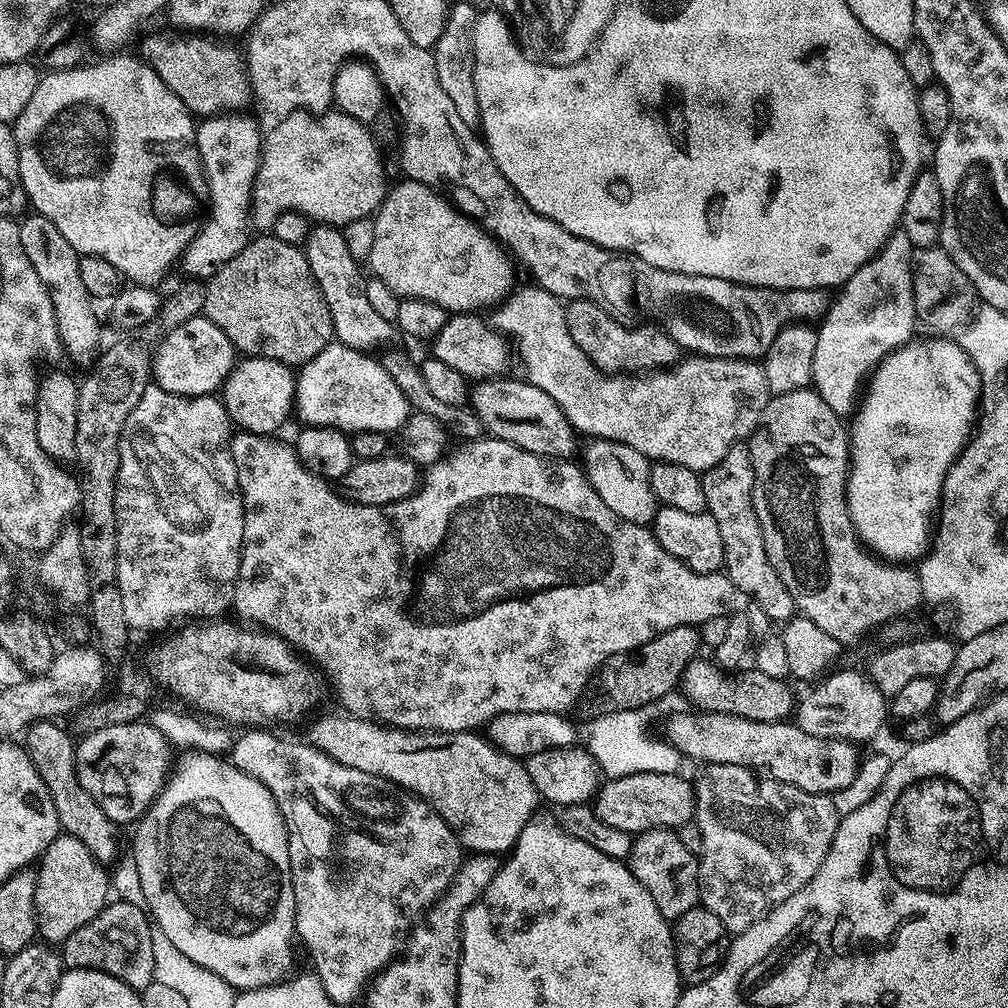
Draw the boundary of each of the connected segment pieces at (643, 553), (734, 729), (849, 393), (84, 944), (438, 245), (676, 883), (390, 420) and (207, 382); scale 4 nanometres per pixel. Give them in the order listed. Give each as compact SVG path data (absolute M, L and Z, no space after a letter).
M240 430L230 440L232 461L236 467L236 486L240 490L240 501L244 503L240 572L236 575L236 589L232 595L234 612L237 612L238 615L246 620L253 620L256 623L252 623L253 625L261 626L263 629L279 634L290 645L299 649L301 653L309 652L310 655L321 660L332 671L332 682L336 686L336 696L344 706L343 711L347 715L357 716L359 720L375 720L385 726L411 728L413 730L471 732L483 729L488 721L502 714L514 714L515 712L559 712L564 714L569 711L567 708L583 694L584 687L588 684L588 679L595 672L597 675L603 669L605 662L614 654L630 652L632 649L650 642L658 634L662 634L666 630L674 630L674 626L682 624L699 626L710 622L710 618L728 616L733 611L733 609L731 610L732 599L737 599L738 593L736 587L730 582L728 575L723 571L695 572L690 570L690 566L686 566L681 560L674 558L674 554L670 554L664 549L647 527L635 524L618 514L614 514L614 510L610 510L610 506L606 506L606 502L602 502L602 498L598 498L598 494L590 486L587 477L584 476L581 469L577 465L575 468L571 464L573 462L571 459L539 456L530 450L522 450L505 440L497 440L495 438L473 439L471 442L464 444L465 448L458 449L454 456L452 456L453 454L447 455L444 459L439 460L437 464L431 465L426 472L426 482L421 483L412 495L404 500L399 500L397 504L386 504L383 508L369 508L367 506L354 506L351 499L345 498L339 491L336 493L332 489L335 487L331 483L318 482L318 477L309 472L300 463L300 459L296 457L295 447L291 443L283 444L282 441L276 439L280 438L258 436L254 432Z
M688 710L688 713L686 714L676 714L670 722L668 734L667 737L672 741L675 748L678 749L681 757L688 759L689 756L692 760L700 760L699 762L705 762L707 764L737 764L743 768L751 768L753 770L761 770L760 768L765 768L765 770L768 771L765 773L770 774L771 779L781 780L790 786L798 786L807 792L822 792L825 794L831 794L835 792L836 789L846 786L847 783L854 778L854 774L856 773L861 761L858 755L856 756L857 745L855 743L846 740L827 740L826 738L818 738L814 734L806 734L794 722L777 722L775 724L771 724L770 722L758 722L757 720L747 720L741 716L734 716L731 712L702 712L699 710Z
M902 230L892 232L880 251L840 285L824 319L819 321L812 384L838 417L853 415L862 385L873 369L885 356L913 339L912 331L918 328L912 293L913 253L907 234Z
M128 900L109 902L97 916L90 918L86 926L78 926L70 938L62 942L62 964L65 969L89 968L95 972L105 972L114 978L118 978L126 986L142 990L150 986L156 978L154 974L154 942L150 942L150 930L153 925L150 923L150 916L139 903L131 904Z
M407 178L401 181L401 184L396 184L393 188L391 185L387 189L384 201L374 213L374 244L370 246L366 261L367 267L372 267L371 275L386 282L386 286L390 286L396 296L434 302L449 314L466 314L480 310L476 308L490 303L497 296L503 297L505 288L512 282L512 268L508 265L509 257L505 249L481 225L480 229L474 221L455 212L436 193L439 191L435 187Z
M652 828L633 839L626 859L628 869L646 886L654 906L669 922L675 922L686 910L700 904L700 861L697 853L686 850L671 828Z
M333 342L318 353L310 363L303 365L295 377L296 394L294 408L304 419L303 423L317 428L339 428L345 434L362 430L378 430L389 434L404 427L409 418L410 407L402 390L395 385L394 379L380 365L375 355L359 348L347 348L345 344Z
M199 314L159 341L151 371L154 383L176 396L210 396L223 389L224 381L232 373L237 360L238 353L232 347L230 338L226 338L226 334L222 334L222 330L218 330L218 326L214 326L207 316Z

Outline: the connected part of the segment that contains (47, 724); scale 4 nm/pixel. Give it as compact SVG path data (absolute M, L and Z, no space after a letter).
M46 719L27 725L22 732L22 737L24 736L22 747L32 760L32 765L38 770L42 782L46 782L46 790L50 790L54 810L58 810L61 829L67 835L85 843L86 848L94 854L99 864L111 865L110 862L116 854L118 825L110 818L106 818L106 814L102 814L98 802L94 802L94 798L90 798L90 794L86 794L86 790L82 790L76 773L74 740L71 740L56 724L59 723Z

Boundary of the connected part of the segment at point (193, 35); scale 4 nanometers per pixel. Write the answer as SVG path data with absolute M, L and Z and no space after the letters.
M192 30L156 32L140 44L139 55L148 67L155 70L158 78L175 96L180 98L189 113L200 118L213 114L232 114L250 100L250 85L245 57L236 48L223 44L223 39Z

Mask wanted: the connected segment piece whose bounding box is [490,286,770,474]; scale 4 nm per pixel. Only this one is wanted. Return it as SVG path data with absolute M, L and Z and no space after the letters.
M539 286L531 287L518 289L512 297L509 295L493 314L490 324L505 337L512 336L516 352L524 363L523 379L538 386L538 390L544 390L558 404L562 414L566 414L577 433L585 432L585 437L598 440L613 440L638 450L638 454L647 456L649 461L678 462L678 466L703 474L731 448L747 441L759 426L770 393L766 374L756 360L692 354L687 357L689 360L681 359L675 366L653 374L603 374L592 366L568 333L565 305L553 292Z

